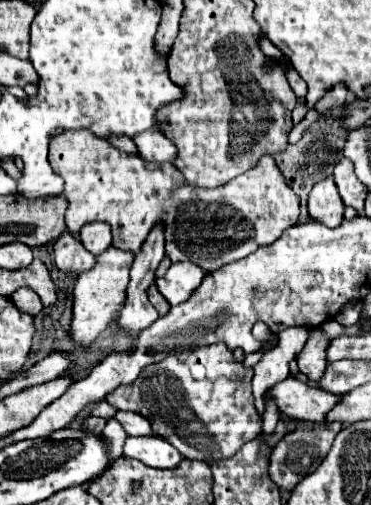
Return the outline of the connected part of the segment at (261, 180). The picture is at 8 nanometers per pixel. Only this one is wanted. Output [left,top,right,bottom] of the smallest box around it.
[50,131,300,271]

